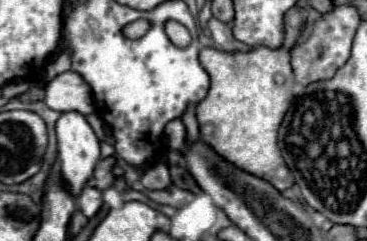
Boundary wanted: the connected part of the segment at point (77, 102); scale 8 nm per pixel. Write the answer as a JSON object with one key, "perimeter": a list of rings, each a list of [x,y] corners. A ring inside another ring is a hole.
{"perimeter":[[[65,71],[57,75],[45,87],[45,103],[63,113],[63,111],[79,111],[81,115],[93,113],[93,93],[85,79],[77,71]]]}

